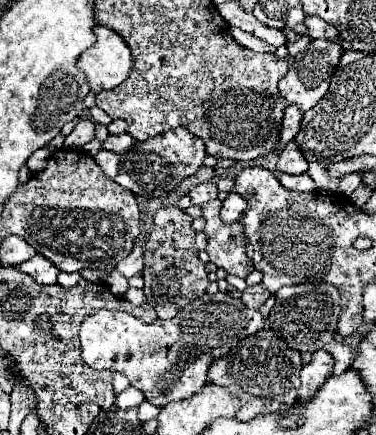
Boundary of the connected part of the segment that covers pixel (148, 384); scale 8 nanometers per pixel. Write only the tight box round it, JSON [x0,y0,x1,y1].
[79,295,265,407]

